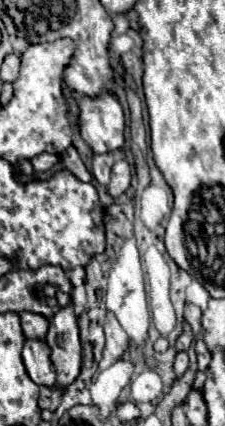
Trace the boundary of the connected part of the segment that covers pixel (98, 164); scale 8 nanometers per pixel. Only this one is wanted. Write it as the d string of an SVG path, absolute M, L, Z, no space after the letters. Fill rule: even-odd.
M105 152L105 154L95 154L93 156L93 176L99 184L107 186L109 184L109 174L111 174L111 166L115 162L115 154L113 152Z

